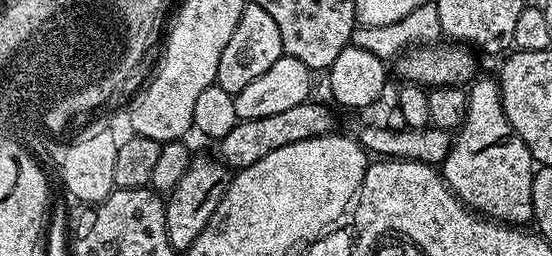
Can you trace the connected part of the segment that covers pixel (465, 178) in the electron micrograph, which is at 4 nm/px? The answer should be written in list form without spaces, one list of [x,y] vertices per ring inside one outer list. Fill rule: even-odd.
[[[477,78],[467,88],[468,108],[465,119],[455,132],[450,153],[442,164],[442,174],[448,188],[460,198],[467,207],[472,208],[477,215],[497,220],[509,225],[528,225],[532,217],[532,177],[534,160],[530,149],[518,137],[518,133],[510,125],[500,100],[500,84],[495,78]]]

